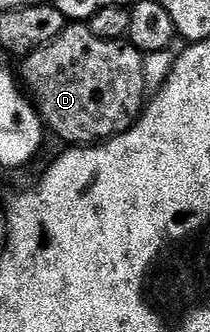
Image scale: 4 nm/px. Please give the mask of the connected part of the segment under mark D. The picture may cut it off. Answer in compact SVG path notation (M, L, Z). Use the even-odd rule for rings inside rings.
M66 24L55 40L43 48L35 48L35 52L24 58L20 63L21 70L19 66L19 78L52 137L54 134L62 138L70 147L91 146L130 130L140 118L141 111L147 105L144 63L145 55L127 40L99 40L99 36L95 36L87 24Z

